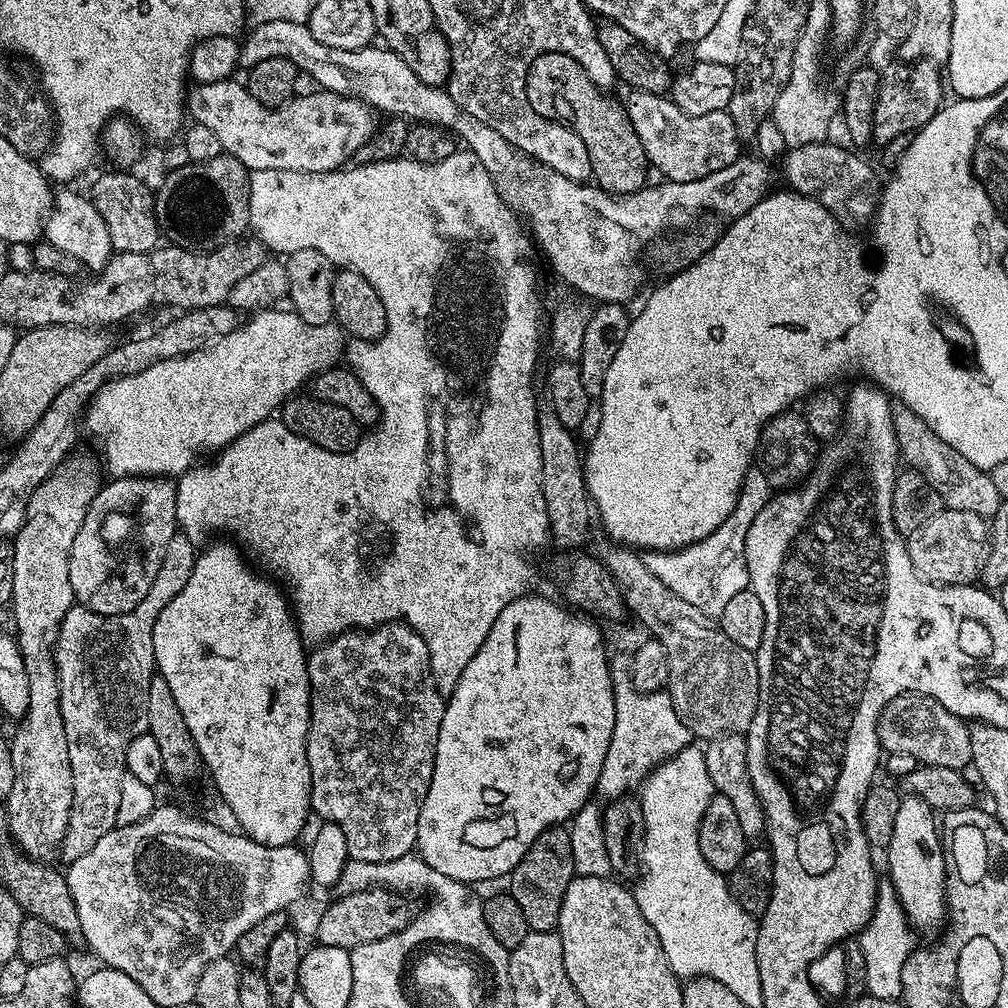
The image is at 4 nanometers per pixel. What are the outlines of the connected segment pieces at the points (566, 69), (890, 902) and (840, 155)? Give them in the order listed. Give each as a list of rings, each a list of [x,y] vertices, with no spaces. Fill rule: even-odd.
[[[547,52],[534,58],[526,74],[526,98],[530,106],[542,118],[567,124],[574,134],[578,134],[578,138],[582,138],[582,146],[586,146],[586,154],[590,158],[594,184],[616,197],[629,195],[647,185],[650,180],[650,165],[646,158],[646,150],[642,150],[642,142],[630,122],[625,105],[621,101],[619,104],[618,101],[611,100],[608,95],[605,89],[595,84],[590,74],[586,74],[586,70],[582,70],[578,61],[561,52]]]
[[[884,882],[876,889],[876,905],[866,927],[858,934],[858,943],[862,958],[866,958],[867,995],[883,1000],[900,1000],[902,997],[902,966],[914,950],[912,944],[913,929],[908,923],[900,900],[896,897],[891,883]]]
[[[833,141],[791,147],[782,158],[782,172],[791,191],[818,199],[845,227],[864,227],[873,219],[880,203],[882,182],[873,168],[853,149],[846,149]]]

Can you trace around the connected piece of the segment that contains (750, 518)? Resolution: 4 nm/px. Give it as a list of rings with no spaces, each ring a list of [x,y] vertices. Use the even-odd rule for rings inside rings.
[[[749,470],[730,518],[726,518],[726,522],[722,522],[722,526],[718,526],[714,534],[675,552],[645,551],[642,556],[645,566],[674,594],[678,594],[708,616],[718,618],[730,603],[730,598],[734,598],[734,594],[738,594],[743,588],[749,587],[746,534],[750,534],[750,522],[754,522],[758,510],[762,510],[762,506],[766,506],[766,502],[774,495],[774,488],[768,484],[771,484],[770,477],[766,474],[760,470]]]

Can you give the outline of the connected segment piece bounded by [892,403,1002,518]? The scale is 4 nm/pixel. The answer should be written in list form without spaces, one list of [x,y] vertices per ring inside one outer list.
[[[897,403],[893,407],[892,421],[903,463],[911,471],[922,474],[922,478],[926,478],[926,482],[938,490],[938,498],[944,508],[966,510],[969,514],[985,518],[994,515],[1002,493],[985,469],[974,466],[974,462],[966,462],[966,458],[962,458],[954,446],[946,446],[946,442],[942,442],[942,438],[938,438],[938,434],[934,434],[934,430],[930,430],[930,426],[926,426],[926,422],[922,422],[922,418],[918,418],[918,414],[904,404]]]

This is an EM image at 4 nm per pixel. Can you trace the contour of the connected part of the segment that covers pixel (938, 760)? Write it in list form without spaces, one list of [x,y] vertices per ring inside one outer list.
[[[905,694],[894,698],[880,711],[876,733],[885,753],[914,754],[917,765],[946,766],[964,770],[971,765],[969,725],[946,710],[933,696]]]

